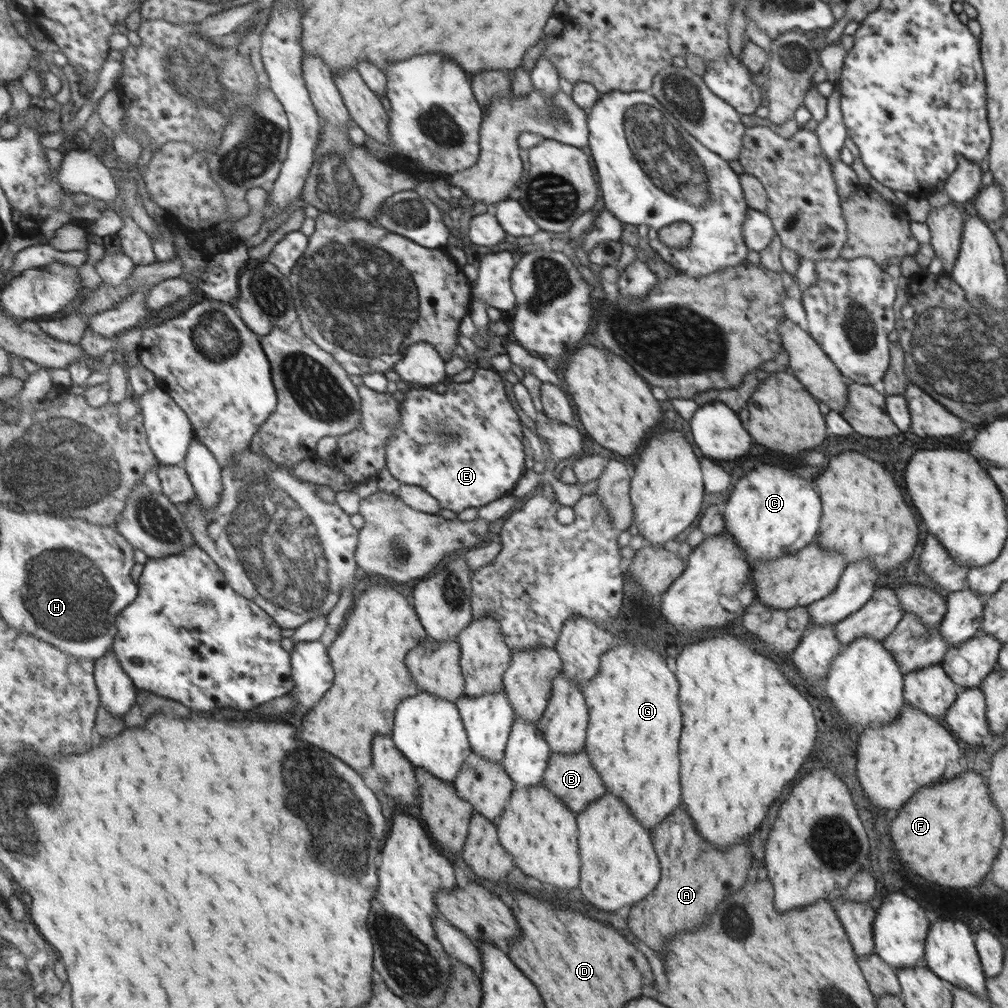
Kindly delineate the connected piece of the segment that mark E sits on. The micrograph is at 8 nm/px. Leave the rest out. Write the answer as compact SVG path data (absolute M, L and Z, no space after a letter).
M480 363L467 382L446 381L440 388L409 389L402 401L402 419L386 446L387 468L402 484L418 486L439 503L440 508L459 513L465 508L489 504L515 486L525 470L525 452L521 442L519 418L513 412L499 376Z

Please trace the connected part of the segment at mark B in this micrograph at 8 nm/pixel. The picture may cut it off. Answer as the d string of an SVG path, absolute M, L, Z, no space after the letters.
M585 752L551 755L542 785L558 796L575 814L579 814L587 802L599 798L605 792Z

